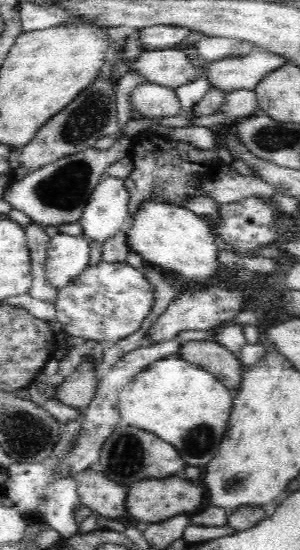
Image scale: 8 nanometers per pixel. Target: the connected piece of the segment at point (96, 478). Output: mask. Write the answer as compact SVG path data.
M86 469L77 482L77 493L84 506L110 519L126 514L127 487L112 482L99 470Z

